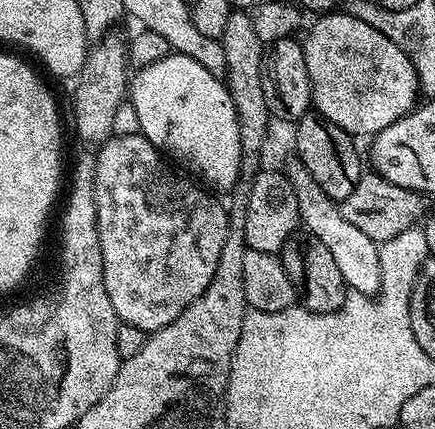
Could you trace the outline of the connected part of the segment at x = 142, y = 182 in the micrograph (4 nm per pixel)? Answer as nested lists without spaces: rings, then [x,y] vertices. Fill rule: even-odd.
[[[142,133],[137,135],[114,135],[107,138],[102,145],[98,146],[95,153],[95,202],[97,203],[97,235],[101,239],[101,263],[105,275],[105,291],[109,291],[109,303],[113,303],[113,311],[119,316],[124,325],[137,327],[142,333],[148,335],[157,332],[161,327],[173,323],[185,307],[189,307],[207,290],[213,279],[213,271],[217,271],[217,259],[221,259],[221,247],[225,247],[227,230],[229,228],[229,213],[218,201],[214,192],[208,191],[202,184],[194,180],[186,181],[182,172],[174,173],[170,169],[168,158],[160,153],[159,148],[149,139],[145,139]]]

